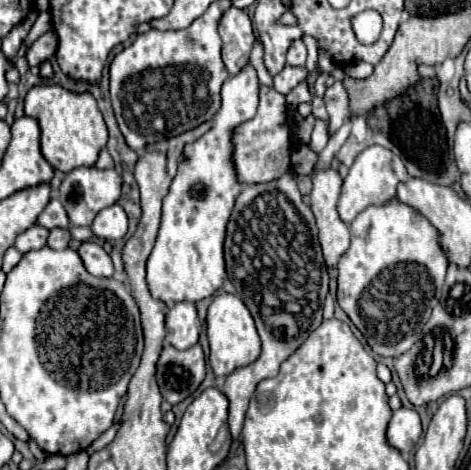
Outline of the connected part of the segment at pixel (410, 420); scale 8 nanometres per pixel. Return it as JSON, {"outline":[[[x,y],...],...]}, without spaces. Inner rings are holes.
{"outline":[[[399,408],[387,428],[387,442],[401,454],[409,454],[421,436],[421,420],[413,408]]]}

